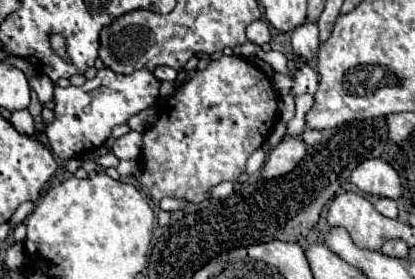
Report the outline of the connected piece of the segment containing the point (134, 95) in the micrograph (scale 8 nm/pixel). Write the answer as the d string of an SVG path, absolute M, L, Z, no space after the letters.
M101 68L93 80L83 86L55 86L55 120L47 126L47 138L51 150L63 158L77 158L89 148L99 148L111 136L113 126L125 124L137 112L149 108L159 98L159 80L149 70L137 70L135 74L123 76L107 68Z

